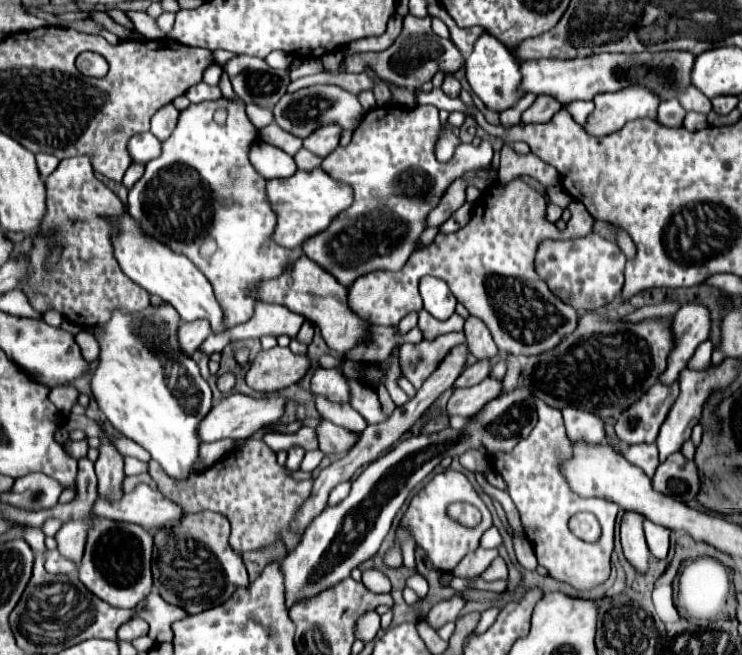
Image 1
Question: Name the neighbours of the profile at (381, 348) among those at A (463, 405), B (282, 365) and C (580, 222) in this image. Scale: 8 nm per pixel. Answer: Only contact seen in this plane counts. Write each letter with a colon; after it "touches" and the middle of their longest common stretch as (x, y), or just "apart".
A: apart
B: apart
C: touches (385, 325)

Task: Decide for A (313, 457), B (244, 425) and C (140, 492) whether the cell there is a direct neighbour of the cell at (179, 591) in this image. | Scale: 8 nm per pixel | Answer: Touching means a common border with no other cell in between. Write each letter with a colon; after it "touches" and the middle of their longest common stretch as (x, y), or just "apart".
A: apart
B: apart
C: touches (160, 527)

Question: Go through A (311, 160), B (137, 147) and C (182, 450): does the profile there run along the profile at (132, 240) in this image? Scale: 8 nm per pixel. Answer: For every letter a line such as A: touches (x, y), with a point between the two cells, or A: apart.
A: apart
B: apart
C: touches (175, 310)

